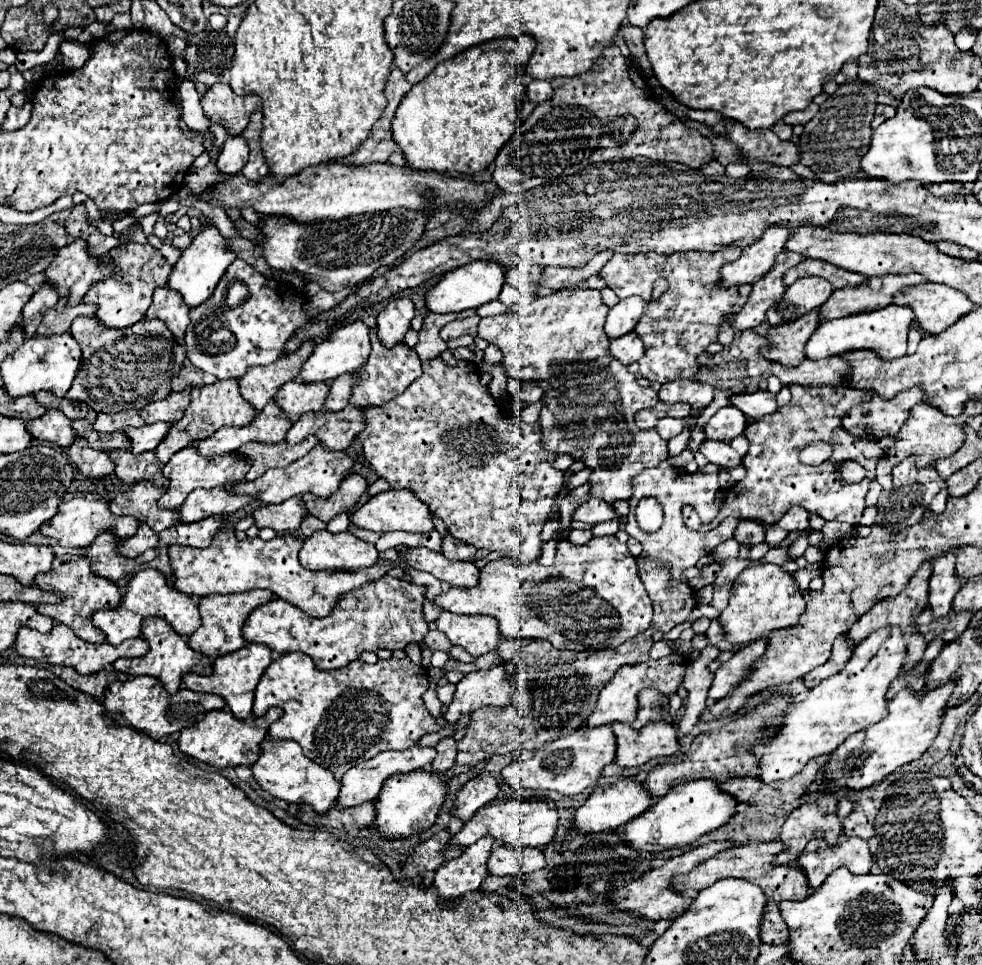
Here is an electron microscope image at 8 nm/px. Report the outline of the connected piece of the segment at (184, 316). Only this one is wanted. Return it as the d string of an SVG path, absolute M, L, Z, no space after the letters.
M160 286L154 292L154 302L148 308L146 318L164 320L168 324L168 328L172 330L174 338L178 342L184 342L184 332L186 332L186 326L190 324L188 312L190 312L190 308L184 304L184 300L178 292L172 292L168 286Z

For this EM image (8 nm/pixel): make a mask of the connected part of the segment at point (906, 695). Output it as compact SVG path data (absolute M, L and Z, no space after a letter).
M948 680L946 684L942 684L940 688L936 690L924 690L922 694L920 692L912 692L912 690L902 690L900 694L896 694L890 704L888 704L888 716L876 724L872 724L872 728L866 728L866 730L860 730L856 734L852 734L840 748L836 748L834 756L832 756L832 762L828 762L822 770L824 778L828 778L828 772L832 772L832 780L828 784L828 790L834 792L838 788L864 788L864 786L872 786L876 782L880 782L882 778L886 778L888 774L892 774L898 766L904 766L916 758L920 758L930 746L932 742L936 740L938 732L940 732L940 726L942 726L942 720L944 720L944 714L946 714L946 702L948 698L952 696L954 692L954 684L956 680Z

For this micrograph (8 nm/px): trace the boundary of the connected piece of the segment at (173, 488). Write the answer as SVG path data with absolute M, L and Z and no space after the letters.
M196 444L182 448L180 452L176 452L170 462L164 466L164 476L170 478L170 486L168 492L160 498L160 508L178 508L180 504L184 504L186 496L196 490L196 488L216 488L216 486L228 486L232 482L244 480L246 472L248 472L248 460L244 460L244 456L240 456L238 452L226 454L226 456L214 456L214 460L208 460L204 456L200 456L200 452L196 452Z

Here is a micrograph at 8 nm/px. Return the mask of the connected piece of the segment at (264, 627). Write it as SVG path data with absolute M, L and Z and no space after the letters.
M384 576L382 580L366 584L364 588L344 596L326 618L308 616L294 604L274 598L248 616L242 634L246 642L266 644L278 654L304 652L314 660L318 670L334 670L356 660L364 650L404 650L408 644L420 644L428 634L428 624L424 620L426 590L428 586Z

